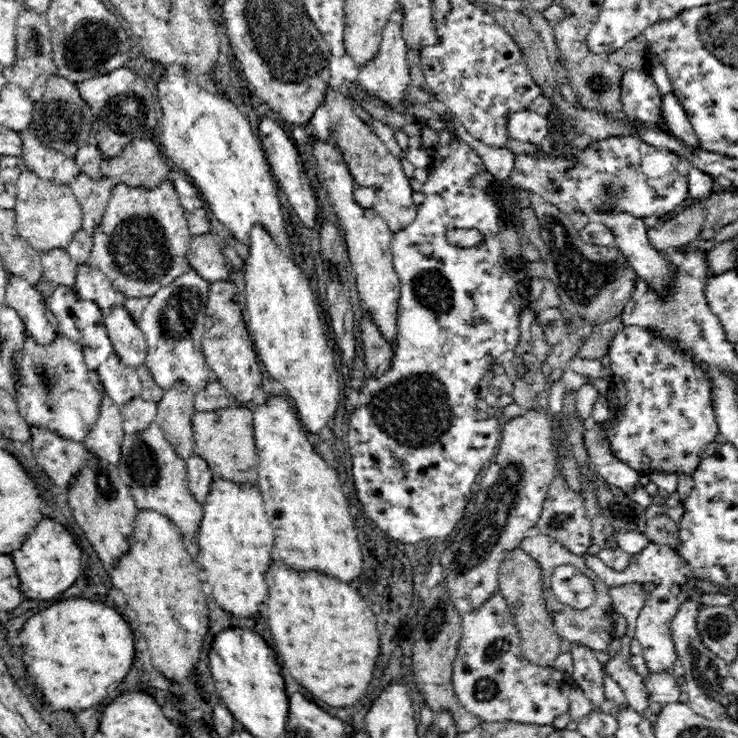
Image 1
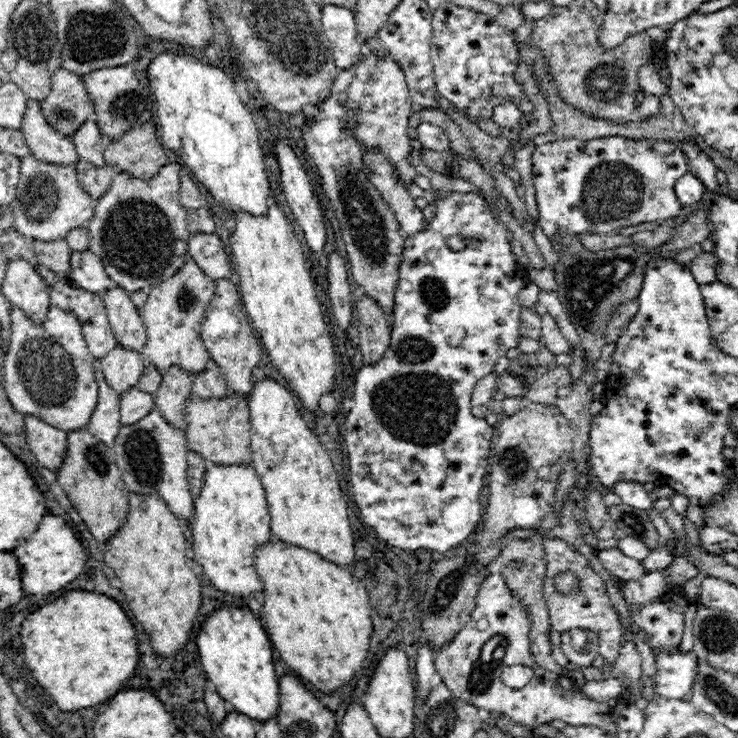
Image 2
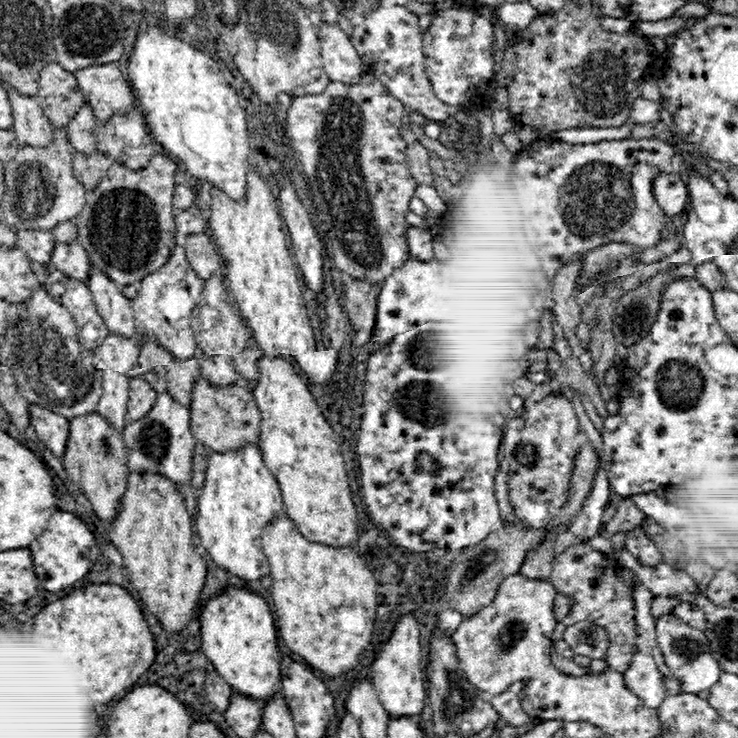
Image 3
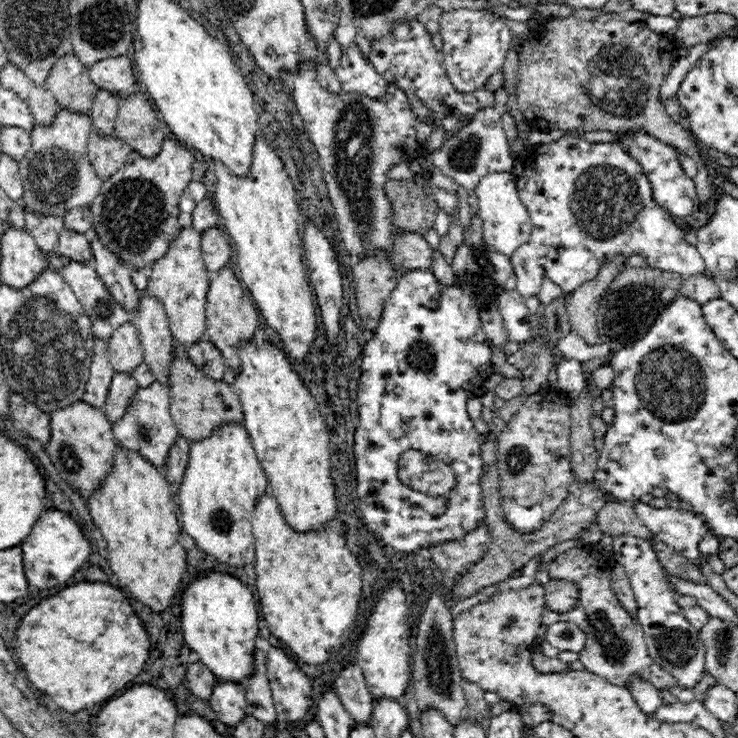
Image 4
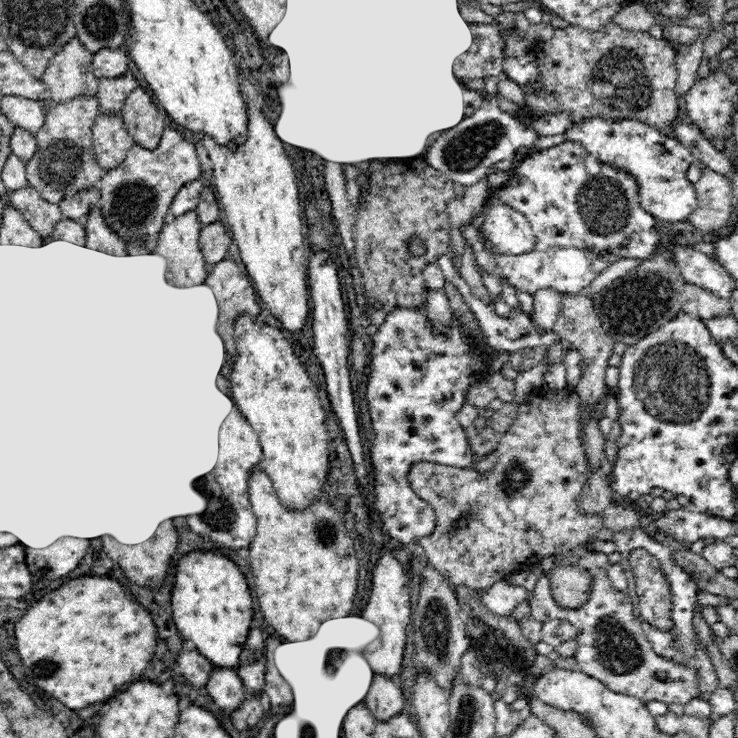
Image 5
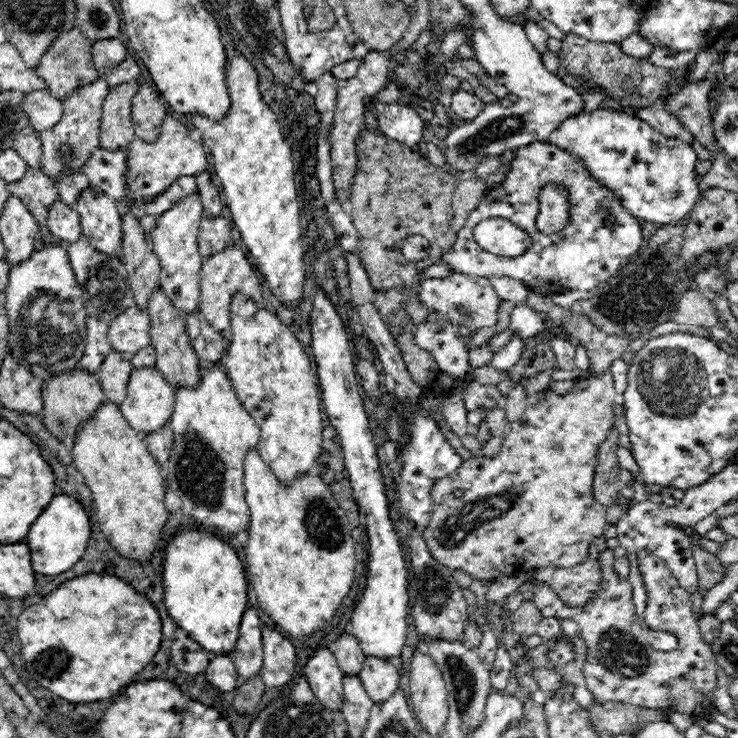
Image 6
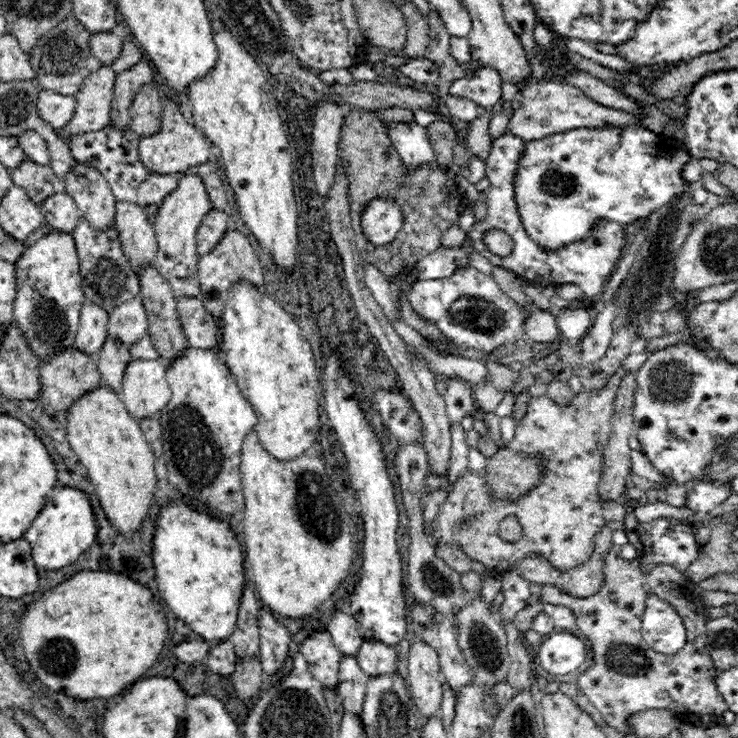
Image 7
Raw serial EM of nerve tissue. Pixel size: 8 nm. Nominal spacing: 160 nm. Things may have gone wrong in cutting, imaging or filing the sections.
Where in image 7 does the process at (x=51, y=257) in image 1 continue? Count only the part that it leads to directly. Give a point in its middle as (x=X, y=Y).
(x=39, y=182)

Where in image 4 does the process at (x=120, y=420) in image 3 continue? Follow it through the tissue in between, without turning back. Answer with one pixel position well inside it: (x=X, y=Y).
(x=102, y=374)

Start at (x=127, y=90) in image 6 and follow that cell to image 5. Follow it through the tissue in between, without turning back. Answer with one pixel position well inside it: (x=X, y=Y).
(x=112, y=142)

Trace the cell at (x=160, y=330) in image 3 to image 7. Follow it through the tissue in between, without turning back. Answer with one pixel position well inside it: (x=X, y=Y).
(x=177, y=224)

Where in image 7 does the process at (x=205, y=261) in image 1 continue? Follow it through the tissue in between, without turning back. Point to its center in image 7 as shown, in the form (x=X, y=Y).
(x=217, y=222)

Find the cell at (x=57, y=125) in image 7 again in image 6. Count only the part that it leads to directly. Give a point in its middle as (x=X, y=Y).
(x=44, y=109)

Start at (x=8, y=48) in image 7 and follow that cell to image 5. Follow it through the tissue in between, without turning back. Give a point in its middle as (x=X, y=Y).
(x=13, y=79)

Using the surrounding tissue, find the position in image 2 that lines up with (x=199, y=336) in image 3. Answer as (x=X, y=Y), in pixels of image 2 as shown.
(x=210, y=334)

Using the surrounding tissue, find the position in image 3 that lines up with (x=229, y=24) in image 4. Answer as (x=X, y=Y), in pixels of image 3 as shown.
(x=218, y=26)

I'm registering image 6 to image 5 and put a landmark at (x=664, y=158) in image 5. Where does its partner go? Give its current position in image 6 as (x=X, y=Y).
(x=664, y=158)

